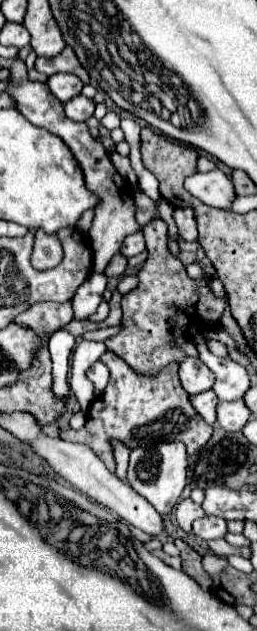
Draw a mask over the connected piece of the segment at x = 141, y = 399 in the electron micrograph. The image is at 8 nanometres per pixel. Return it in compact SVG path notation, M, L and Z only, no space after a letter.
M106 351L100 357L110 369L110 381L104 393L90 405L88 421L80 431L62 431L60 437L64 441L76 441L88 445L98 457L106 463L110 471L114 471L114 456L108 439L114 437L124 441L128 447L162 443L162 441L182 441L188 449L188 455L198 451L212 437L212 427L198 415L198 411L190 403L190 395L184 391L178 379L178 363L170 363L156 377L142 377L132 373L132 369L112 351Z

